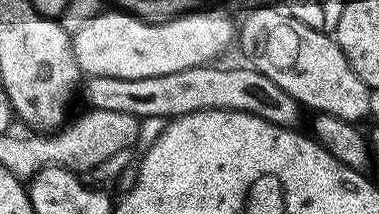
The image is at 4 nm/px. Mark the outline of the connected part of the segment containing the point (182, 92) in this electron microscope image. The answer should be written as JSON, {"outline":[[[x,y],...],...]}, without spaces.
{"outline":[[[219,64],[194,66],[181,72],[169,72],[157,76],[145,76],[141,80],[121,80],[113,76],[88,77],[82,87],[83,98],[90,109],[108,112],[123,112],[133,117],[164,118],[170,120],[181,114],[192,114],[198,110],[241,110],[246,114],[269,120],[274,126],[295,128],[299,122],[299,102],[281,84],[273,84],[269,76],[260,70],[222,70]]]}

